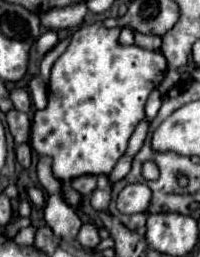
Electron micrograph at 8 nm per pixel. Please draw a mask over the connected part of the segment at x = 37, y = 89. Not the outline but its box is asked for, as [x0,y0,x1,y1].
[29,76,47,110]

